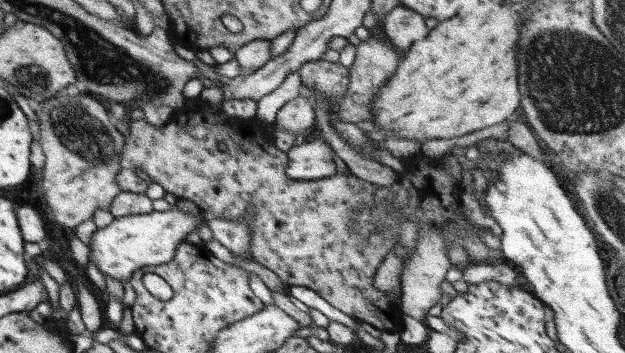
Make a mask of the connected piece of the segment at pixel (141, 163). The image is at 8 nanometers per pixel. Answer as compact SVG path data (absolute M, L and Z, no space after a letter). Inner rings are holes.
M187 99L187 100L186 100L186 101L185 101L185 104L184 104L184 105L183 105L183 106L182 106L182 107L181 107L181 108L179 108L179 109L175 109L175 113L174 113L174 114L173 114L173 116L172 116L172 118L171 118L171 119L170 119L170 120L169 120L169 121L168 121L168 122L167 122L167 124L166 124L166 125L164 125L164 126L163 126L163 127L162 127L162 128L156 128L156 127L155 127L155 126L151 126L151 124L149 124L149 123L148 123L148 122L147 122L147 120L145 120L145 118L144 118L144 119L137 119L137 120L129 120L129 128L130 128L130 133L129 133L129 135L127 135L127 137L125 137L125 144L123 144L123 149L122 149L122 154L121 154L121 159L120 159L120 160L121 160L121 163L122 163L122 168L121 168L121 169L120 169L120 170L119 170L119 173L118 173L118 174L117 174L117 177L116 177L116 180L117 180L117 181L118 181L118 185L119 185L119 186L121 186L121 187L122 187L122 191L123 191L123 192L131 192L131 193L142 193L142 194L145 194L145 193L146 193L146 191L147 191L147 182L146 182L146 181L145 181L145 180L143 180L143 179L142 179L142 178L139 178L139 177L138 177L138 176L137 176L137 174L136 174L136 171L137 171L137 169L141 169L141 171L143 171L143 173L147 173L147 175L148 175L148 176L149 176L149 177L150 177L150 178L151 178L151 179L153 179L153 181L155 181L155 182L157 182L157 183L159 183L159 185L161 185L161 187L163 187L163 189L164 189L164 191L165 191L165 192L166 192L166 193L172 193L172 194L173 194L173 195L175 195L175 197L177 197L177 198L185 198L185 199L190 199L190 200L191 200L191 201L193 201L193 203L195 203L195 205L197 205L197 207L198 207L198 208L199 208L199 209L201 209L201 210L203 210L203 211L205 211L205 213L207 213L207 214L208 214L208 215L209 215L209 217L215 217L215 218L219 218L219 219L222 219L222 220L236 220L236 219L237 219L237 218L240 218L240 217L241 217L241 216L242 216L242 215L243 215L243 214L244 214L244 213L245 213L245 212L246 212L246 208L248 208L248 207L249 207L249 206L251 206L251 207L252 207L252 208L253 208L253 209L254 209L254 210L255 210L255 211L256 211L256 215L254 215L254 218L253 218L253 219L252 219L252 223L250 223L250 228L251 228L251 231L252 231L252 238L251 238L251 241L250 241L250 244L249 244L249 249L248 249L248 257L249 257L249 259L251 259L251 260L252 260L252 261L257 261L257 263L261 263L261 265L264 265L264 266L265 266L265 267L267 267L267 269L271 269L271 271L274 271L274 272L275 272L275 273L276 273L276 274L277 274L277 275L278 275L278 276L279 276L279 277L280 277L280 278L281 278L281 279L282 279L282 280L283 280L283 283L285 283L285 285L290 285L290 286L303 286L303 287L306 287L306 288L309 288L309 289L312 289L312 290L313 290L313 291L315 291L315 293L318 293L318 294L319 294L319 295L320 295L320 296L321 296L321 297L322 297L322 298L323 298L323 299L325 299L325 301L328 301L328 302L329 302L329 303L330 303L330 304L331 304L331 305L332 305L332 306L333 306L333 307L336 307L336 308L337 308L337 309L339 309L339 311L342 311L342 312L343 312L343 313L346 313L346 314L347 314L347 315L350 315L350 316L351 316L351 317L353 317L353 318L356 318L356 319L357 319L357 320L360 320L360 321L361 321L361 322L362 322L362 323L364 323L364 324L365 324L365 325L366 325L366 326L368 326L368 327L369 327L369 328L370 328L370 329L371 329L371 330L372 330L372 331L374 331L374 332L375 332L375 333L378 333L378 332L382 332L382 331L389 331L389 332L393 332L393 331L396 331L396 330L398 330L398 331L399 331L399 326L400 326L400 314L401 314L401 313L402 313L402 312L401 312L401 311L400 311L400 308L399 308L399 303L394 303L394 299L390 299L390 297L388 297L388 295L386 295L386 293L385 293L385 292L384 292L384 291L381 291L381 290L379 290L379 289L378 289L378 288L376 288L376 287L375 287L375 278L374 278L374 277L373 277L373 276L374 276L374 275L375 275L375 272L376 272L376 269L377 269L377 268L378 268L378 267L379 267L379 266L380 266L380 263L383 263L383 260L384 260L384 257L385 257L385 256L386 256L386 255L387 255L387 254L388 254L388 253L389 253L389 252L390 252L390 251L391 251L391 250L392 250L392 249L393 249L393 248L394 248L394 245L395 245L395 243L397 243L397 242L399 242L399 243L403 243L403 245L405 245L405 247L407 247L407 254L406 254L406 257L404 257L404 267L405 267L405 266L406 266L406 261L407 261L407 260L408 260L408 259L409 259L409 258L410 258L410 255L411 255L411 254L412 254L412 253L413 253L413 251L414 251L414 249L415 249L415 248L416 248L416 239L417 239L417 231L419 231L419 230L428 230L428 229L429 229L429 228L433 228L433 229L434 229L434 230L437 230L437 231L438 231L438 232L439 232L439 233L440 233L440 234L441 234L441 235L443 235L443 237L444 237L444 239L445 239L445 241L447 241L447 247L448 247L448 249L449 249L449 245L450 245L450 240L449 240L449 239L448 239L448 238L447 238L447 237L446 237L446 236L444 236L444 234L443 234L443 233L445 233L445 232L448 232L448 230L449 230L449 231L452 231L452 233L457 233L457 234L458 234L458 235L461 235L461 236L465 236L465 235L464 235L464 231L465 231L465 229L468 229L468 228L475 228L475 229L476 229L476 228L477 228L477 227L475 227L475 226L473 226L473 225L472 225L472 224L470 224L470 223L469 223L469 222L468 222L468 221L467 221L467 218L466 218L466 217L465 217L465 214L463 214L463 210L464 210L464 208L465 208L465 207L466 207L466 206L467 206L467 202L468 202L468 201L466 201L466 205L465 205L465 206L462 206L462 205L461 205L461 196L460 196L460 194L461 194L461 192L462 192L462 191L463 191L463 190L464 190L464 188L462 188L462 187L461 187L461 186L460 186L460 185L459 185L459 184L458 184L458 183L457 183L457 182L456 182L456 183L454 183L454 181L453 181L453 178L452 178L452 177L451 177L451 174L447 174L447 172L445 172L445 170L443 170L443 161L442 161L442 160L441 160L441 158L440 158L440 159L432 159L432 158L431 158L431 157L428 157L428 156L427 156L427 155L425 155L425 154L423 154L423 153L422 153L422 152L421 152L421 153L419 153L419 154L417 154L417 155L416 155L416 156L415 156L415 157L413 157L413 158L411 158L411 159L408 159L408 160L405 160L405 161L403 161L403 163L404 163L404 165L405 165L405 170L404 170L404 172L401 172L401 173L399 173L399 172L397 172L397 173L398 173L398 180L397 180L397 181L396 181L396 182L395 182L395 183L394 183L394 184L393 184L393 185L391 185L391 186L390 186L390 187L380 187L380 186L379 186L379 185L375 185L375 184L374 184L374 183L369 183L369 182L368 182L368 181L363 181L363 180L362 180L362 179L359 179L359 178L358 178L358 177L357 177L357 176L356 176L356 175L355 175L355 174L353 174L353 173L351 173L351 172L350 172L350 170L349 170L349 172L344 172L344 173L342 173L342 172L338 172L338 171L337 171L337 172L336 172L336 174L335 174L335 175L332 175L332 176L331 176L331 177L328 177L328 178L323 178L323 179L318 179L318 180L313 180L313 181L311 181L311 182L309 182L309 183L296 183L296 182L295 182L295 181L294 181L294 179L291 179L291 178L290 178L290 177L289 177L289 176L288 176L288 175L287 175L287 174L286 174L286 169L287 169L287 166L288 166L288 155L287 155L287 154L286 154L286 153L285 153L285 152L283 152L283 151L280 151L280 150L279 150L279 149L277 149L277 147L276 147L276 145L275 145L275 140L274 140L274 138L273 138L273 136L272 136L272 134L271 134L271 133L266 133L266 131L265 131L265 133L264 133L264 127L263 127L263 124L262 124L262 123L260 123L260 120L259 120L259 118L258 118L258 117L257 117L257 116L256 116L256 117L252 117L252 118L251 118L251 119L239 119L239 118L238 118L238 117L228 117L228 115L227 115L227 114L226 114L226 113L225 113L225 112L224 112L224 110L221 110L221 109L216 109L216 108L215 108L215 107L214 107L214 106L211 106L211 105L210 105L210 104L208 104L208 103L207 103L207 102L204 102L204 101L203 101L203 100L201 100L201 99L200 99L200 105L193 105L193 104L189 104L189 103L188 103L188 100L190 100L190 99ZM221 142L223 142L223 143L225 143L225 145L227 145L227 151L225 151L225 152L223 152L223 153L221 153L221 152L219 152L219 151L218 151L218 147L217 147L217 144L219 144L219 143L221 143Z

